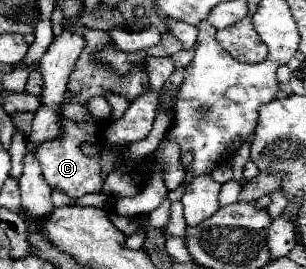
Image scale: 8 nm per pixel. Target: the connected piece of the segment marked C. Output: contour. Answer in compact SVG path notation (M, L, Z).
M65 118L65 122L63 122L63 136L59 140L55 140L55 142L45 142L37 150L41 168L43 168L43 176L45 176L45 180L47 180L47 184L51 188L61 190L69 198L79 198L83 194L101 190L103 178L101 178L99 158L87 158L81 152L81 144L79 144L79 142L95 142L97 130L99 128L93 122L71 122L71 120Z

